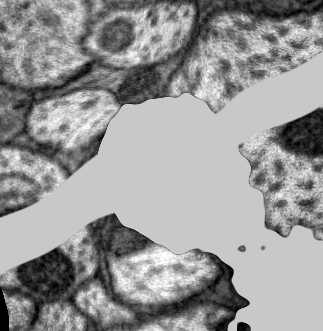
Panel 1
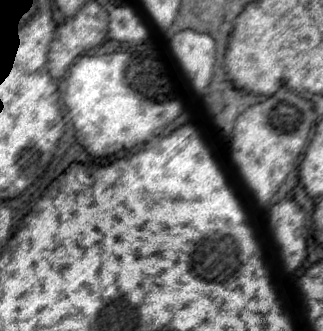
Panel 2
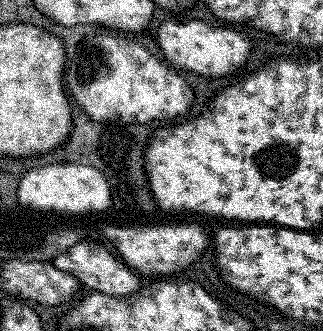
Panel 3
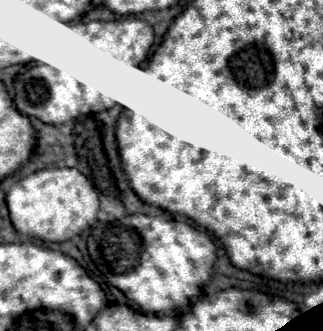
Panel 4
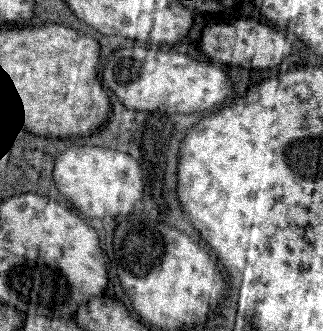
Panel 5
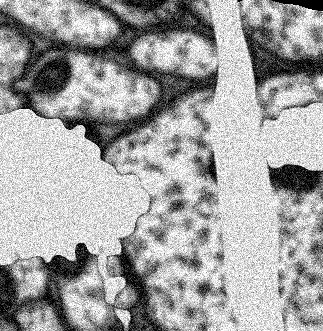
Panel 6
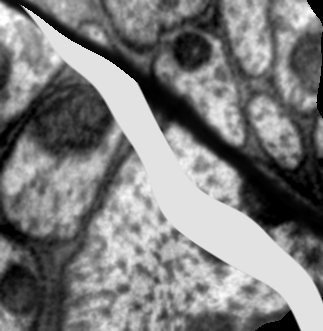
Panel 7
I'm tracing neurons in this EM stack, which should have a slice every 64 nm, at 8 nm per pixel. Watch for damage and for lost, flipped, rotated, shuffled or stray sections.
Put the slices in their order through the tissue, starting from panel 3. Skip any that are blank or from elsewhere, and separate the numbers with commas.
3, 5, 4, 2, 6, 1, 7

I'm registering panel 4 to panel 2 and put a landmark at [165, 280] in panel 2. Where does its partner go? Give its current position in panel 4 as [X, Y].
[288, 101]

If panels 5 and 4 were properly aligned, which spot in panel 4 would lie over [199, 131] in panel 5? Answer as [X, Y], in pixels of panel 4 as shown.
[128, 117]

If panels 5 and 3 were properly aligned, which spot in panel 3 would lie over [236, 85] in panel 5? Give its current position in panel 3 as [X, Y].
[195, 95]

